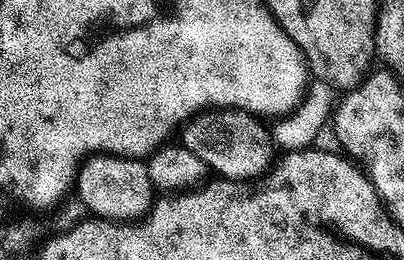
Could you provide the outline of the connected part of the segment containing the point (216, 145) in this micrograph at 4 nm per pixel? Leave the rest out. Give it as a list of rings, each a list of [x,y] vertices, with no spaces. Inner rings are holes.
[[[215,109],[201,111],[180,126],[180,144],[196,155],[203,166],[210,165],[214,174],[235,181],[256,179],[274,164],[275,146],[270,132],[260,125],[254,114],[244,109]],[[274,152],[274,153],[273,153]]]

